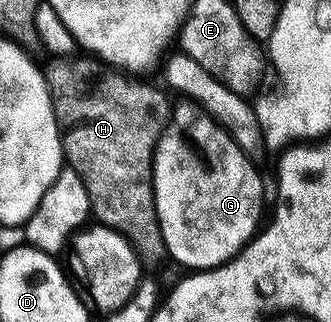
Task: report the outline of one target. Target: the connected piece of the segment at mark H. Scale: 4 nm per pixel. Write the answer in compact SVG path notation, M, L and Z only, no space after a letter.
M93 55L71 56L51 56L47 65L44 65L46 75L46 86L50 88L50 98L52 99L52 107L54 114L58 120L58 128L62 135L62 151L64 161L69 168L76 171L76 175L80 175L80 179L84 179L84 187L88 187L88 195L90 196L90 212L93 220L100 225L107 225L110 229L115 229L125 241L134 249L143 266L158 265L163 260L167 260L168 254L166 244L164 243L164 235L160 231L160 223L156 215L156 199L154 198L154 152L161 141L166 126L172 120L172 104L154 85L149 85L146 81L137 81L137 76L131 75L129 72L123 71L121 68L107 65L105 61L99 60Z

